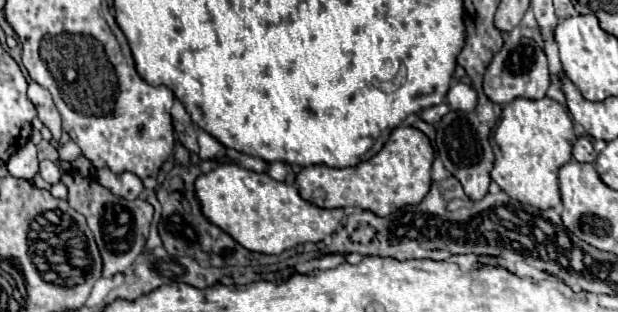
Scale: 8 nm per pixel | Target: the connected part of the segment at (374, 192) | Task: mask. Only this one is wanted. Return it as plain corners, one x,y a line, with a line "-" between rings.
398,126
392,134
390,140
384,144
384,148
370,160
360,162
358,166
350,168
330,168
330,166
308,166
304,168
296,180
298,180
298,190
300,196
314,206
320,208
346,208
346,206
358,206
362,210
370,210
378,216
388,216
402,206
412,206
414,202
422,202
422,198
428,194
430,184
432,184
432,160
434,160
434,150
424,132
412,126

